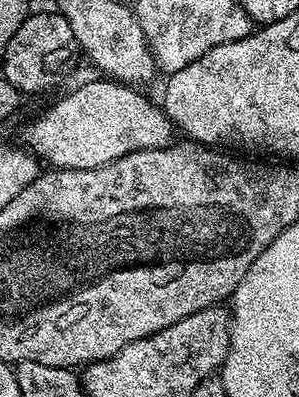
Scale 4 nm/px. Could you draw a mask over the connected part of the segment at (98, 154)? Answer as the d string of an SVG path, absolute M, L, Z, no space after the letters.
M96 78L100 80L88 80L81 88L76 88L73 92L68 92L61 98L57 104L52 104L40 117L37 118L33 124L28 124L24 128L24 140L26 143L27 151L31 152L33 157L39 158L45 165L52 168L69 168L70 170L90 170L98 166L106 166L110 162L114 162L118 158L122 158L126 154L134 154L138 150L150 150L151 148L167 148L169 144L173 143L174 125L169 120L163 107L159 103L151 104L146 97L143 96L143 91L137 90L135 87L127 84L121 84L118 80L109 80L107 78Z

